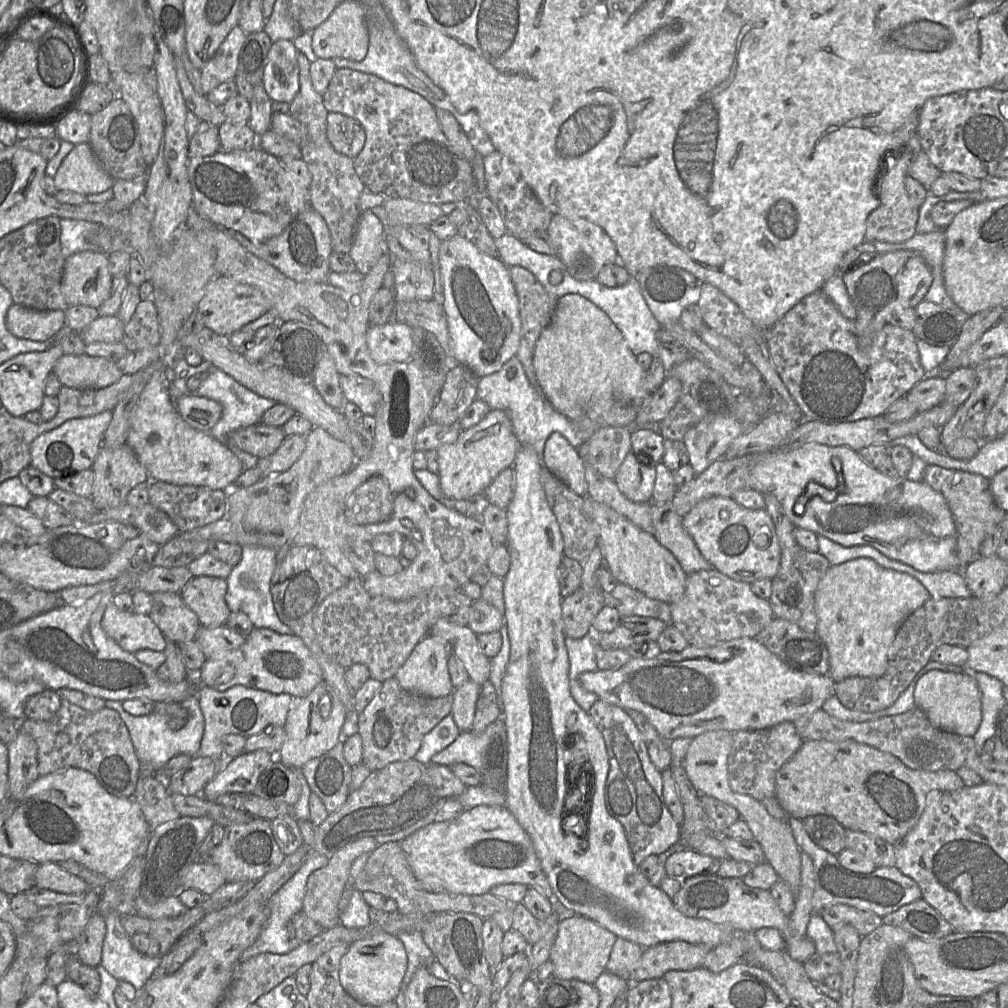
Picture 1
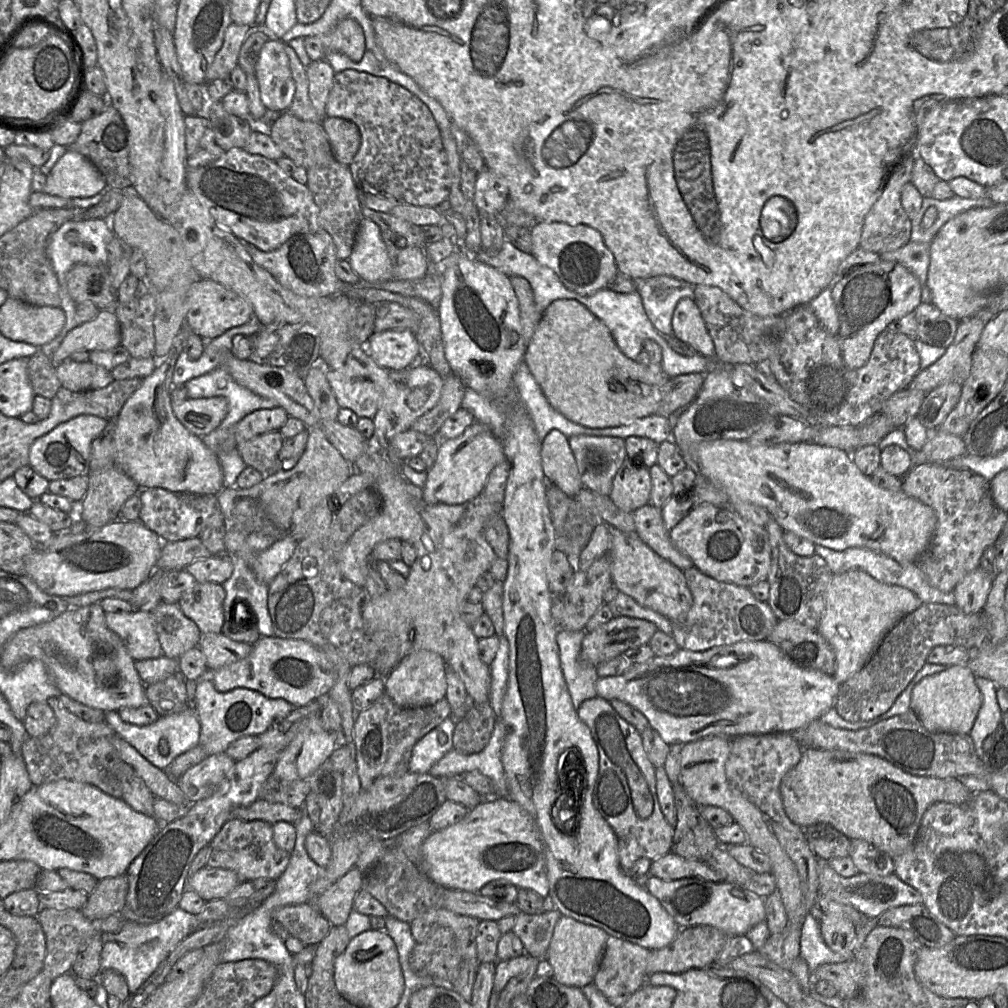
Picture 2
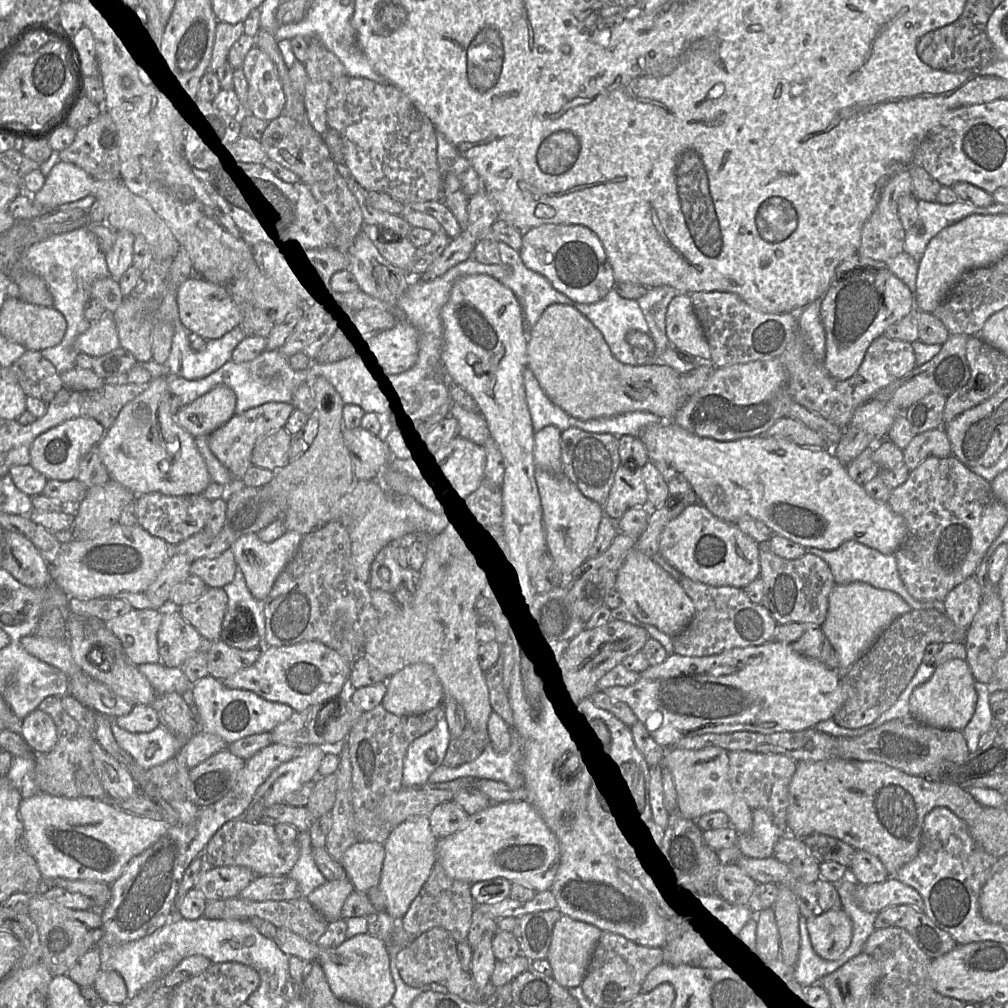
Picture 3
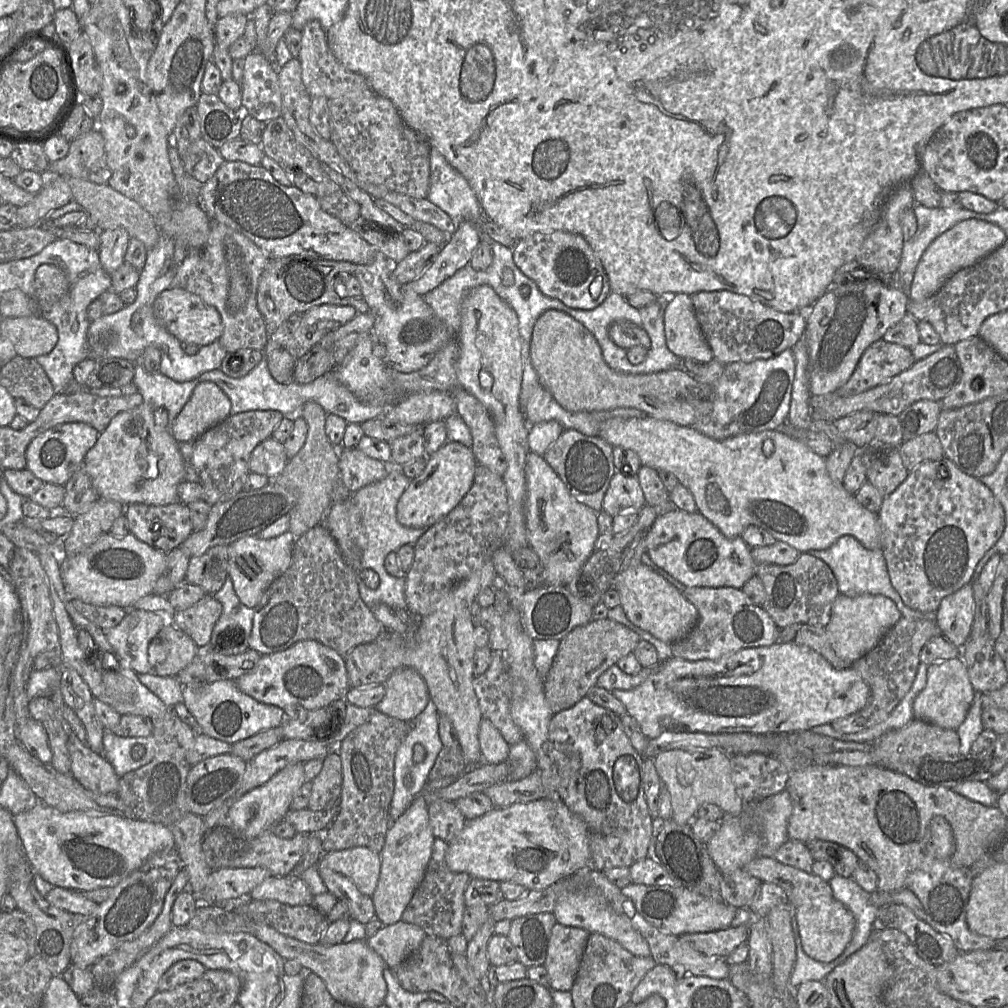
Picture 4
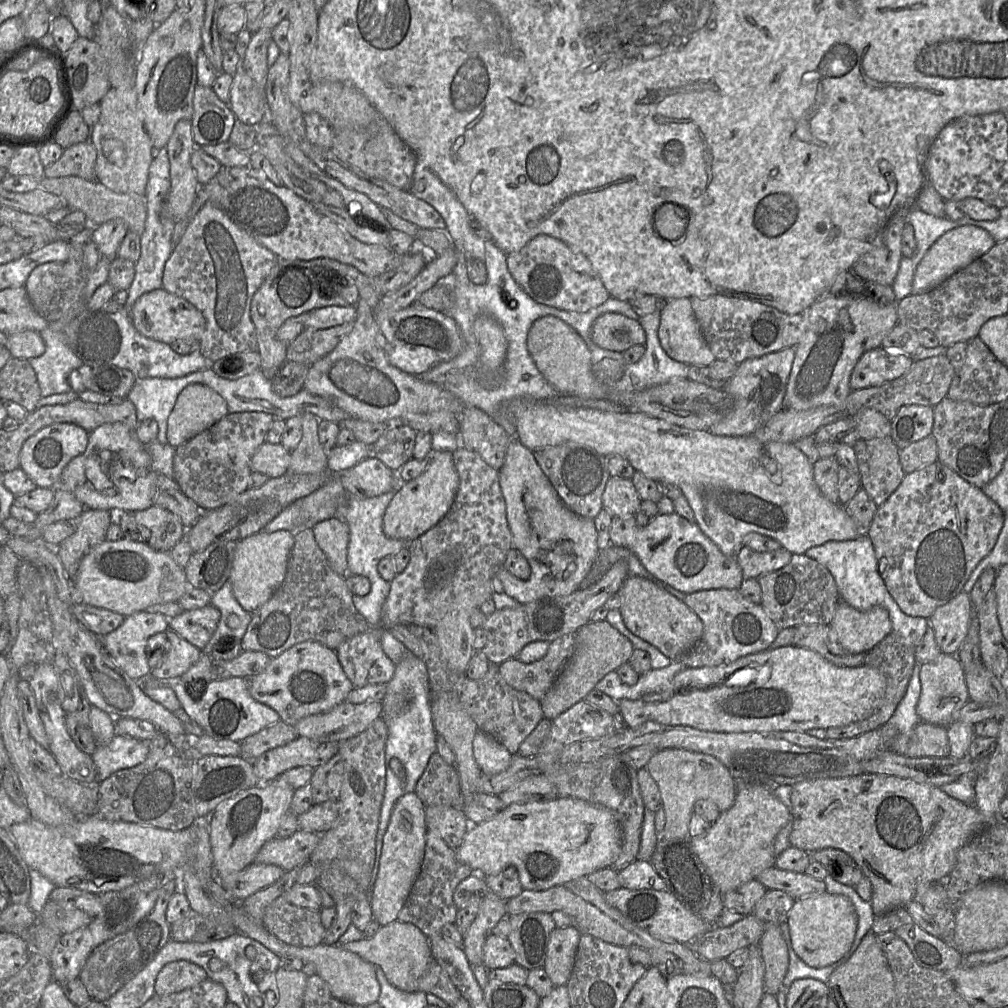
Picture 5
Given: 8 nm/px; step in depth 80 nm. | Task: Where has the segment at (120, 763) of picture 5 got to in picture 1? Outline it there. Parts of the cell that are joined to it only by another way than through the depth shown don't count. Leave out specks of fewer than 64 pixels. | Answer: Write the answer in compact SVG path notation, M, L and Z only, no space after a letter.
M192 694L180 704L188 712L188 720L184 727L179 730L172 730L167 717L153 710L152 713L142 716L133 716L122 708L122 703L114 700L106 700L107 708L117 711L125 723L129 735L136 751L136 754L143 764L144 768L156 768L162 770L163 766L174 756L178 754L187 754L195 757L199 754L201 740L204 733L204 718L201 712L197 694Z

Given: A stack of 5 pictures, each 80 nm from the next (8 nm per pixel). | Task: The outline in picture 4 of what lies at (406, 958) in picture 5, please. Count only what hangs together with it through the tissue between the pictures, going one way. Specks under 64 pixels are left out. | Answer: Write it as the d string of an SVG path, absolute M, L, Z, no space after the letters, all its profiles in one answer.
M400 920L382 926L365 941L393 969L420 947L425 935L419 926Z

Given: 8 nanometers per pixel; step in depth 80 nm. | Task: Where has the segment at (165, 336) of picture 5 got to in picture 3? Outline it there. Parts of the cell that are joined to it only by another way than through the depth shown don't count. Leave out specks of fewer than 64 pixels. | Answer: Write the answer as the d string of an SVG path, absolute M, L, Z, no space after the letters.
M192 275L177 288L175 295L181 324L190 333L206 341L218 339L239 326L240 309L224 285L212 284L201 277Z

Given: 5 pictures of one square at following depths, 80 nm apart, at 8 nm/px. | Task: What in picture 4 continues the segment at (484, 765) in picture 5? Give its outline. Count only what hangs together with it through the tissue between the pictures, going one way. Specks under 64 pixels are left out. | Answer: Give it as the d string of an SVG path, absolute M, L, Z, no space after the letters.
M482 718L478 738L481 759L485 764L497 765L507 760L510 745L488 719Z

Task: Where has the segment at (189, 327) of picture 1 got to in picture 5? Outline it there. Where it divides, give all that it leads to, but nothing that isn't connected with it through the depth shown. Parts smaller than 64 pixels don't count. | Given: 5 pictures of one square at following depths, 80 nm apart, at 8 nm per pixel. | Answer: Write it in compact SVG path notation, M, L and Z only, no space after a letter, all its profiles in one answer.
M122 422L108 423L89 432L86 450L64 467L55 489L71 492L86 509L110 510L119 514L145 510L154 505L158 474L151 468L150 455L137 438L135 429Z

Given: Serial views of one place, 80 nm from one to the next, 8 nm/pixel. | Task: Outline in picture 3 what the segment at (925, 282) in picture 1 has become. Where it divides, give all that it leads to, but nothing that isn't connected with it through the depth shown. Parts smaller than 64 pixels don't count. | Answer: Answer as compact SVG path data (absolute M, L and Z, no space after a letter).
M887 267L866 268L848 278L834 279L820 299L820 318L825 331L825 368L838 380L850 378L860 367L872 341L913 309L913 293Z

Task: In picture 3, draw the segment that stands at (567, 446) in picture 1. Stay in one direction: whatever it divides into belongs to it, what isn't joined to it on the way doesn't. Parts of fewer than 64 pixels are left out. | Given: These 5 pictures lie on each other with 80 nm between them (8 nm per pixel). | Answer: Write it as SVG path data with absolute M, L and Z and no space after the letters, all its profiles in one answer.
M546 426L534 435L534 458L537 467L553 475L563 476L561 460L561 431L555 426Z

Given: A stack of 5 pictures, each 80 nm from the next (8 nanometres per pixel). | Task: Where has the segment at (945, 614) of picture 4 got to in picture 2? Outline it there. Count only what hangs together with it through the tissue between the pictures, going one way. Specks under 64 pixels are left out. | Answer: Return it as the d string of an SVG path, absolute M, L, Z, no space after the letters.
M977 568L966 575L954 588L954 605L966 614L982 612L994 577Z

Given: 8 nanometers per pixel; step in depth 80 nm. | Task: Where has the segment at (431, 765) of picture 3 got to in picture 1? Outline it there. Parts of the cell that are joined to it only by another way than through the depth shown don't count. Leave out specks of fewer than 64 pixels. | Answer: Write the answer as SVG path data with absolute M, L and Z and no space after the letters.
M448 714L424 736L414 758L425 765L430 764L432 757L452 744L460 733L453 714Z

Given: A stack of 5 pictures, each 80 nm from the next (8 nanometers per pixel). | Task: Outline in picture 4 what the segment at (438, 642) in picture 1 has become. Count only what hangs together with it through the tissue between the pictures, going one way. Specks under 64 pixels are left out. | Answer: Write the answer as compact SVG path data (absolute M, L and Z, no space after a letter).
M411 667L394 670L384 686L385 695L374 708L399 720L413 720L430 701L424 679Z

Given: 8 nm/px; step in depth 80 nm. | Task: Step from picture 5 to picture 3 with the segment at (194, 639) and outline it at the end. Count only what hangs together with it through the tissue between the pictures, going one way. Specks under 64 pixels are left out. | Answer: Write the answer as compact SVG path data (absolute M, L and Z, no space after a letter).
M207 587L199 598L182 605L178 611L205 641L213 642L220 639L226 606L227 594L224 589Z

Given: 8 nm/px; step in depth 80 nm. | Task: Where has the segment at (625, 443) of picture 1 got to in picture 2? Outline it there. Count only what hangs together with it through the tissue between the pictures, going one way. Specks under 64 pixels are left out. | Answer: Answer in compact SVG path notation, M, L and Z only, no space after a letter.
M575 435L568 438L584 488L601 495L609 495L613 479L627 454L625 440L615 436Z

